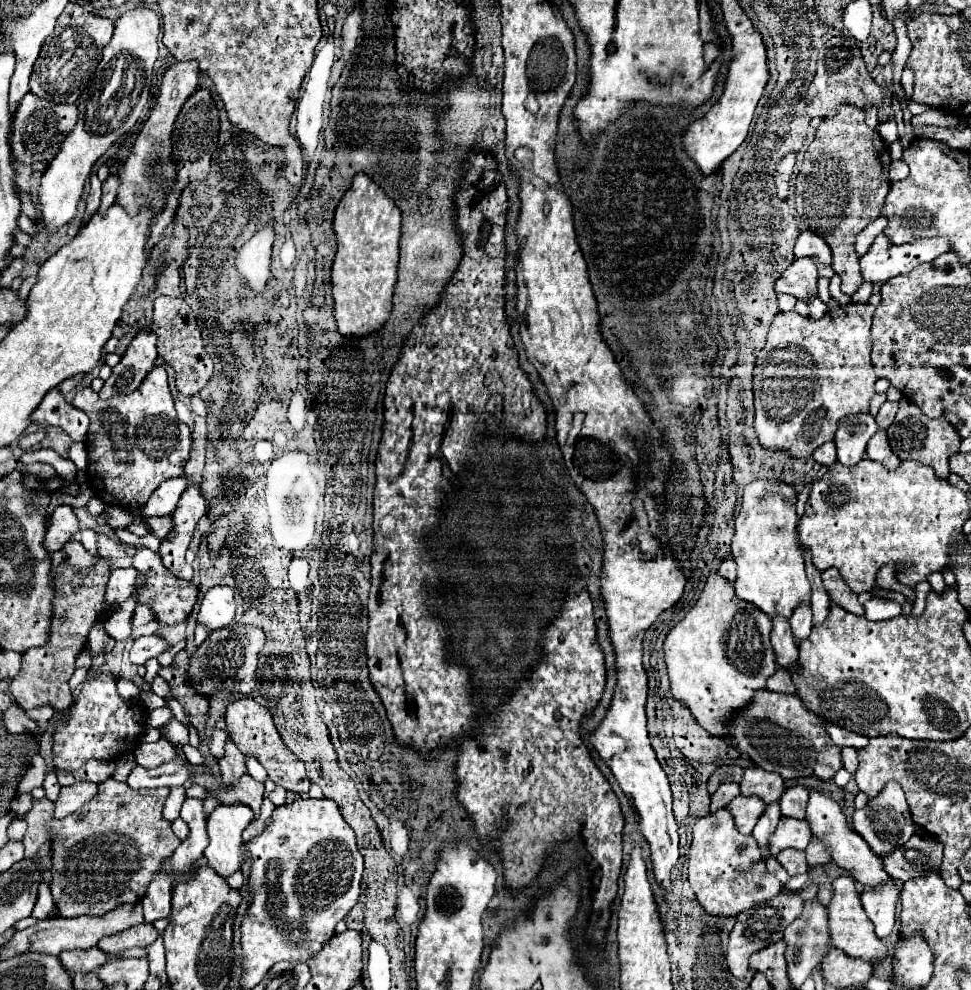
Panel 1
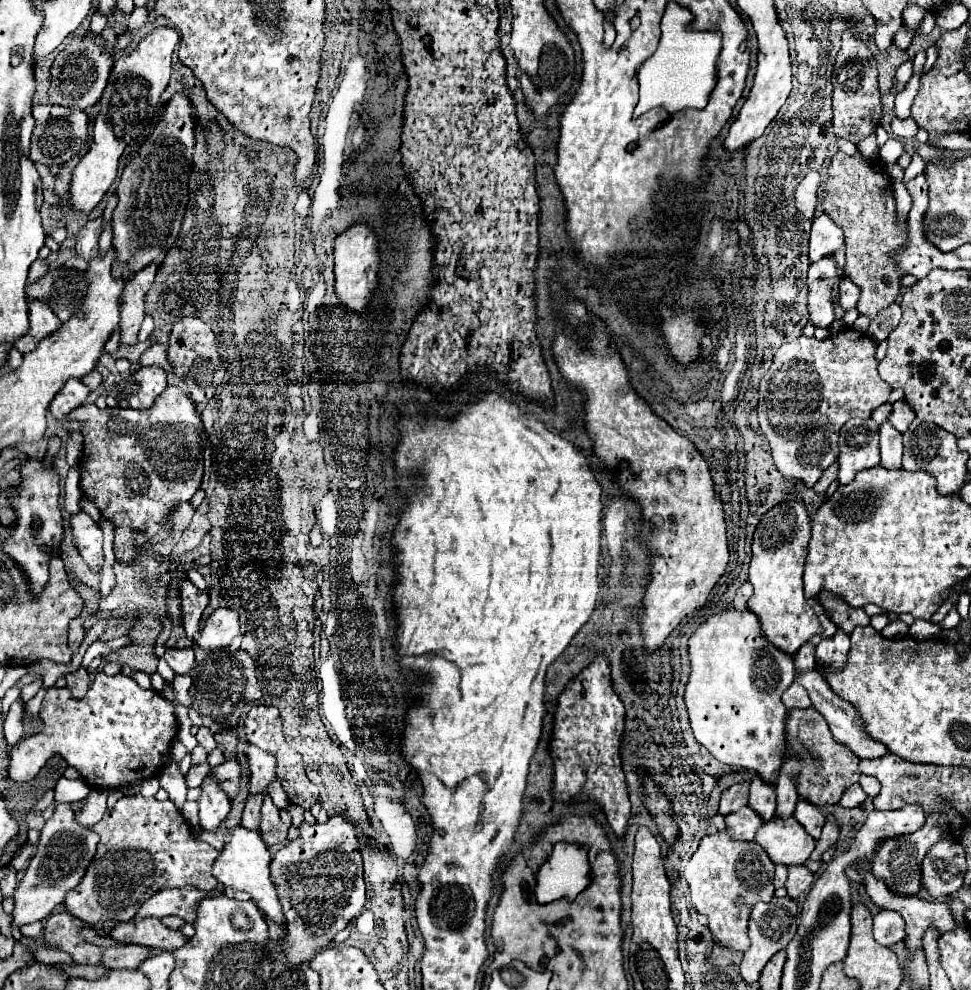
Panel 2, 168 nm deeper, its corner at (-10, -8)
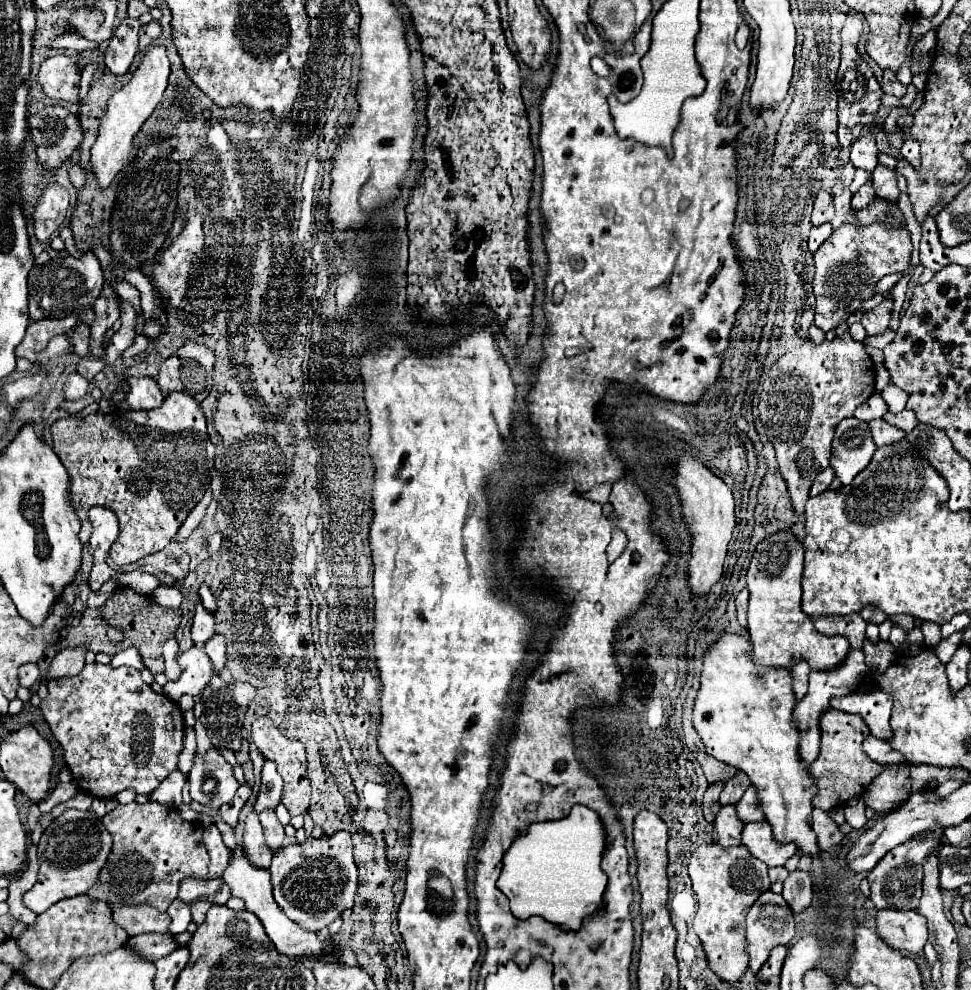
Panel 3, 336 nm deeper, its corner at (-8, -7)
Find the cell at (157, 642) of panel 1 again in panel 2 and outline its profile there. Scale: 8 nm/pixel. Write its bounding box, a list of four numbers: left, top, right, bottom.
[165,649,195,675]

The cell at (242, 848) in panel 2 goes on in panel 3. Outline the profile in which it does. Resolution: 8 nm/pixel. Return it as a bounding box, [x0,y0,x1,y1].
[223,852,325,956]

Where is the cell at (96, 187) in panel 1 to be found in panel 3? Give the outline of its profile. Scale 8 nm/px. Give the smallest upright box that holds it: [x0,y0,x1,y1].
[29,250,103,318]

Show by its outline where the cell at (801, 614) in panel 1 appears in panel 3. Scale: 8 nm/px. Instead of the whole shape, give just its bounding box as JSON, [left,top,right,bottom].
[791,662,811,700]

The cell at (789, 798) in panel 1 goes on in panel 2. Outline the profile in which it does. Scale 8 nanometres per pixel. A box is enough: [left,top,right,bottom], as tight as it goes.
[793,801,825,841]

